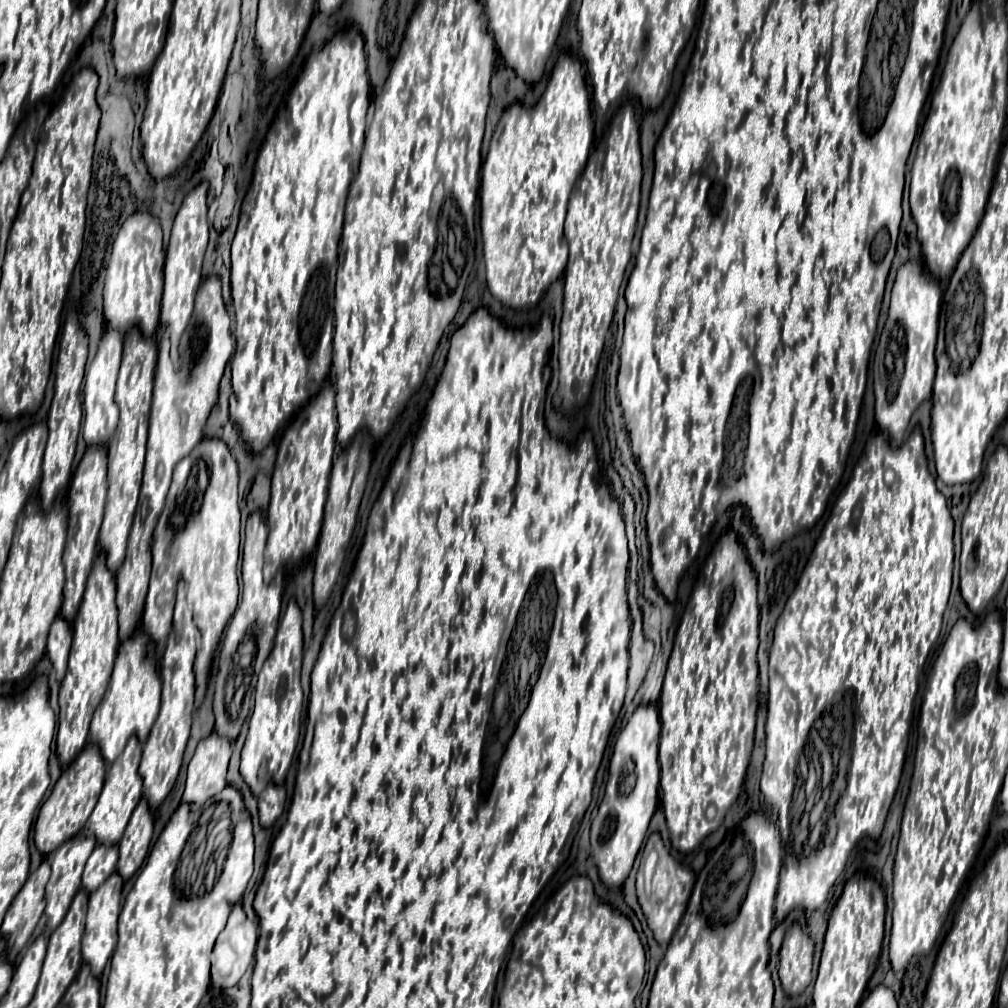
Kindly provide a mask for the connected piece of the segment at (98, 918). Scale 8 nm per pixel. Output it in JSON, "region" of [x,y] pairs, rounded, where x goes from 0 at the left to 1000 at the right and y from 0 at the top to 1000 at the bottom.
{"region":[[[112,867],[104,879],[98,879],[92,887],[88,887],[88,903],[86,903],[86,919],[82,929],[82,952],[92,962],[92,968],[100,970],[114,938],[116,938],[116,913],[120,907],[120,883],[122,873],[118,867]]]}

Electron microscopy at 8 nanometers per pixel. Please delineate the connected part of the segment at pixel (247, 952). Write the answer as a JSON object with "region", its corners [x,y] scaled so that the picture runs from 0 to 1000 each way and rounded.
{"region":[[[239,897],[231,899],[231,907],[223,923],[217,927],[209,948],[209,976],[213,980],[233,978],[243,962],[251,956],[255,938],[255,919],[243,909]]]}

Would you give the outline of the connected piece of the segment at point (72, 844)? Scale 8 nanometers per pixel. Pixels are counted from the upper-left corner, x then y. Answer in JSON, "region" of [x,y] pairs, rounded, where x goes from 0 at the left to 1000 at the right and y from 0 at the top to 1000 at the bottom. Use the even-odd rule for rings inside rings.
{"region":[[[74,829],[68,835],[64,835],[61,841],[57,841],[49,853],[51,857],[51,871],[45,883],[45,893],[47,893],[47,901],[45,901],[45,909],[47,909],[47,927],[51,927],[64,911],[68,897],[72,893],[72,889],[78,885],[80,881],[80,867],[82,867],[82,859],[86,855],[86,851],[90,849],[92,841],[96,835],[92,835],[92,831],[84,831],[84,829]]]}

